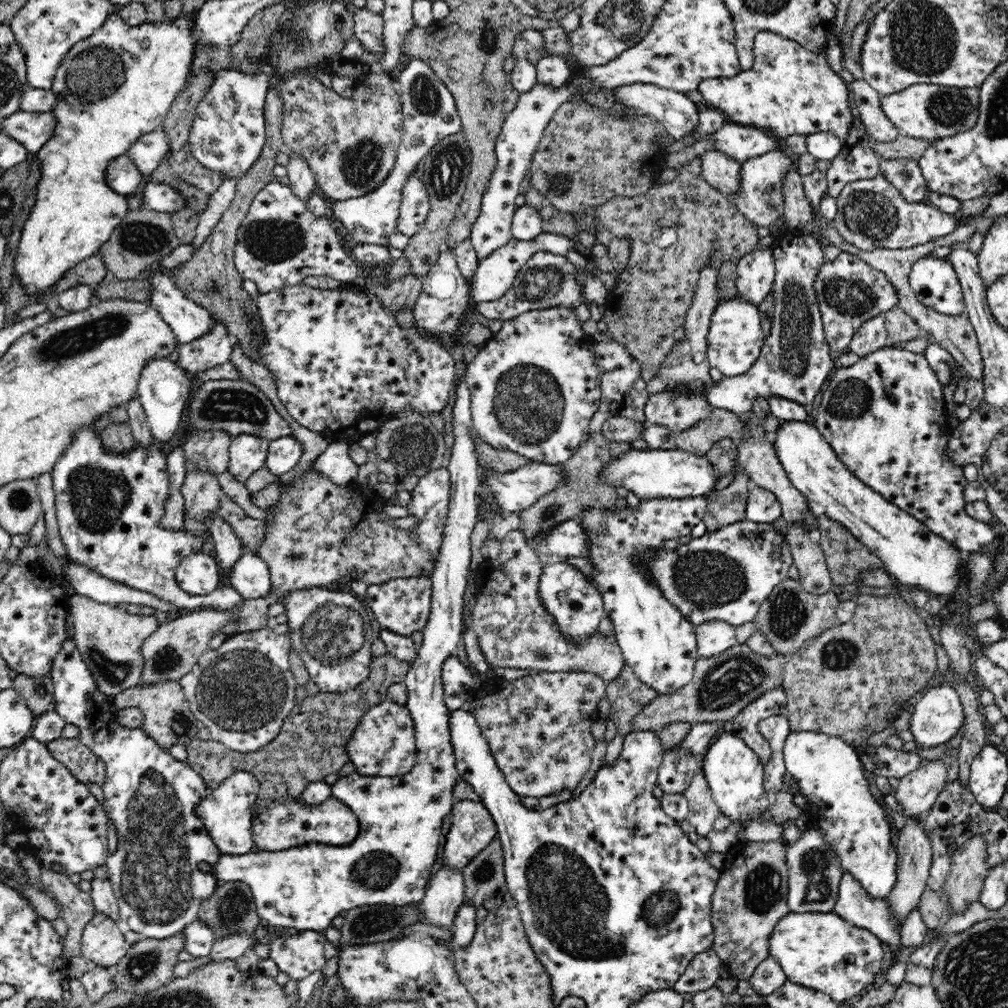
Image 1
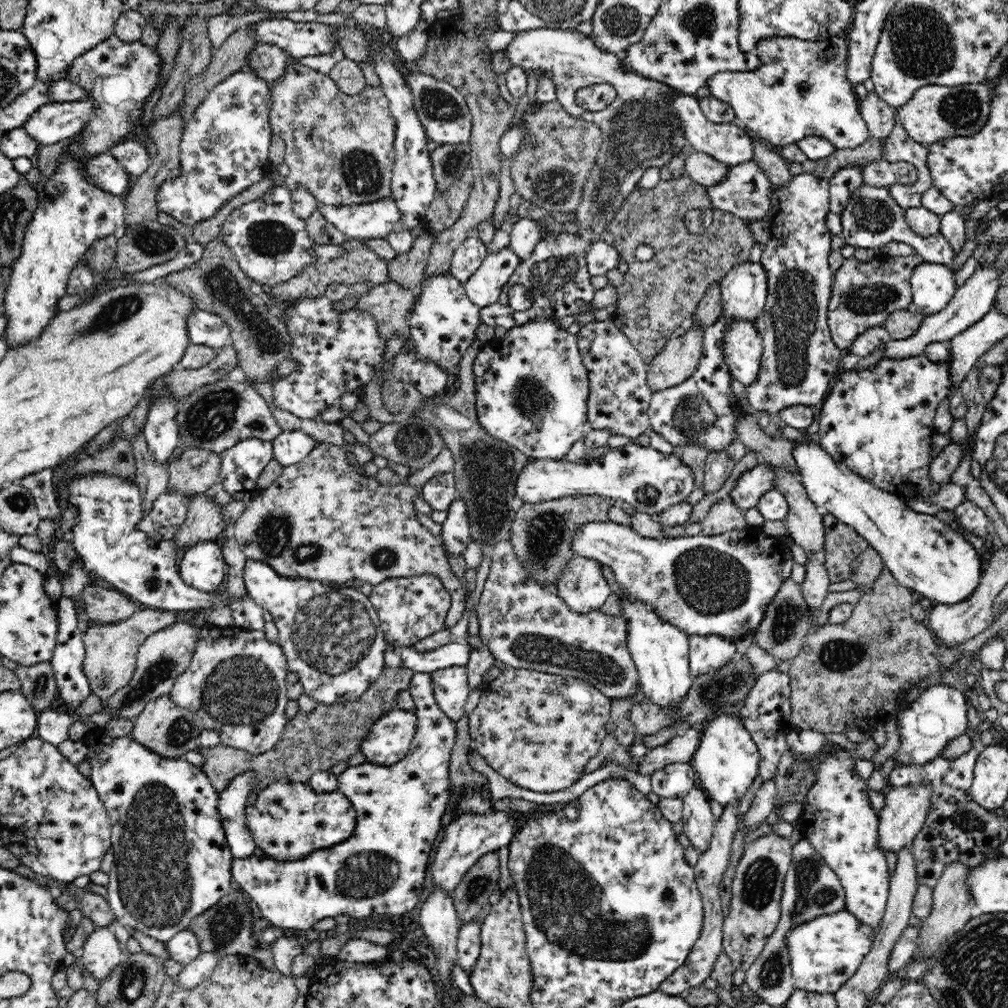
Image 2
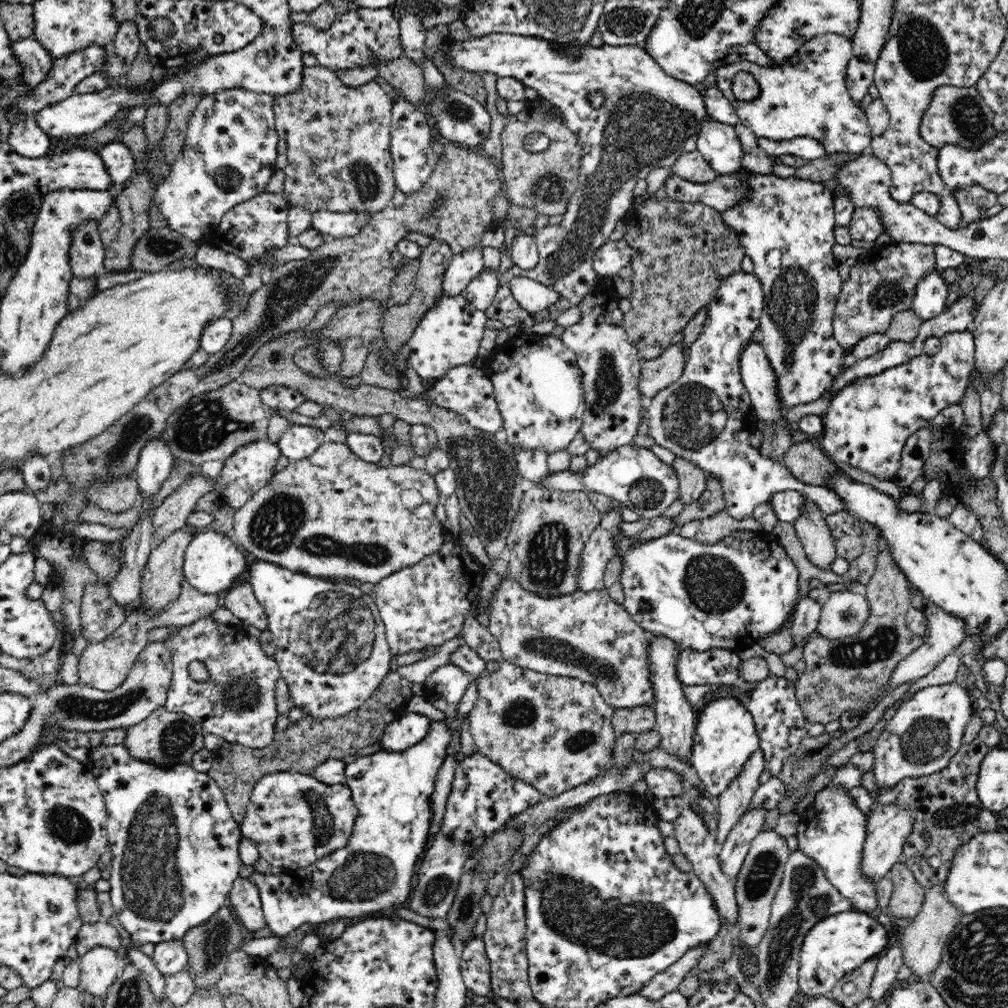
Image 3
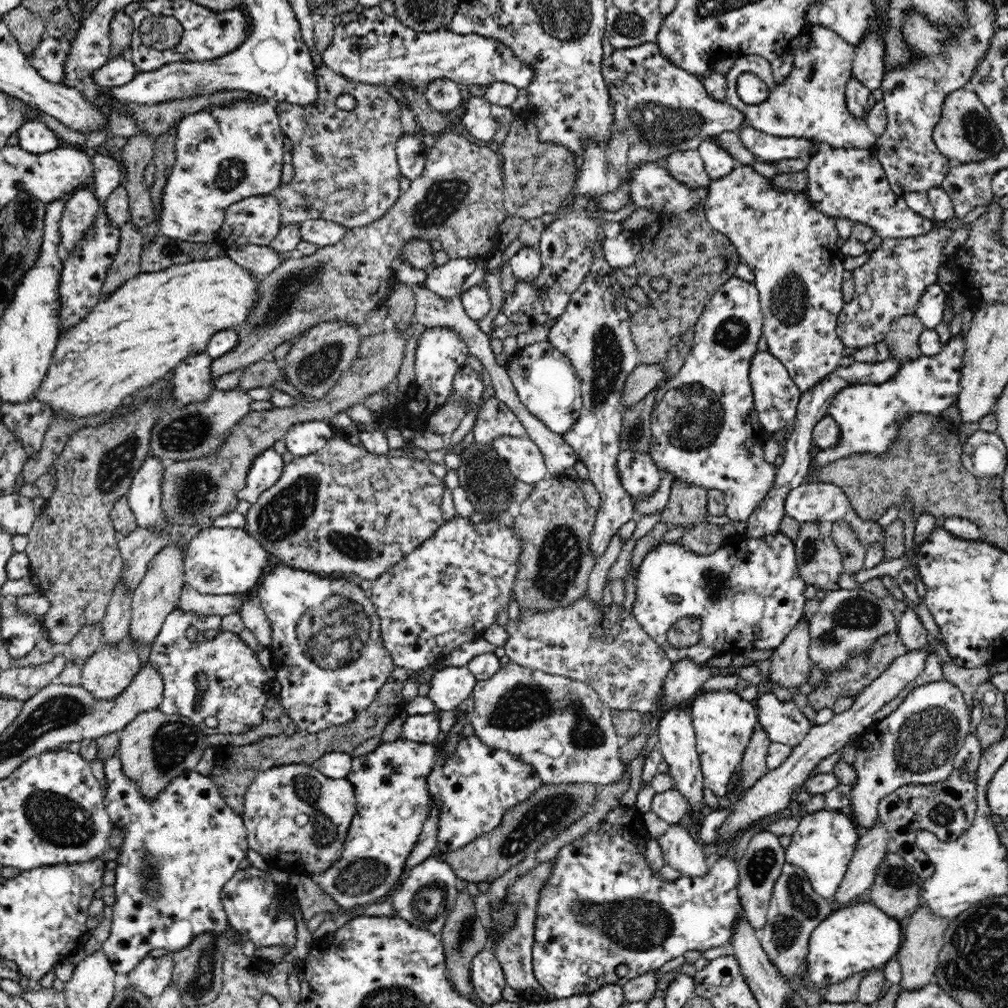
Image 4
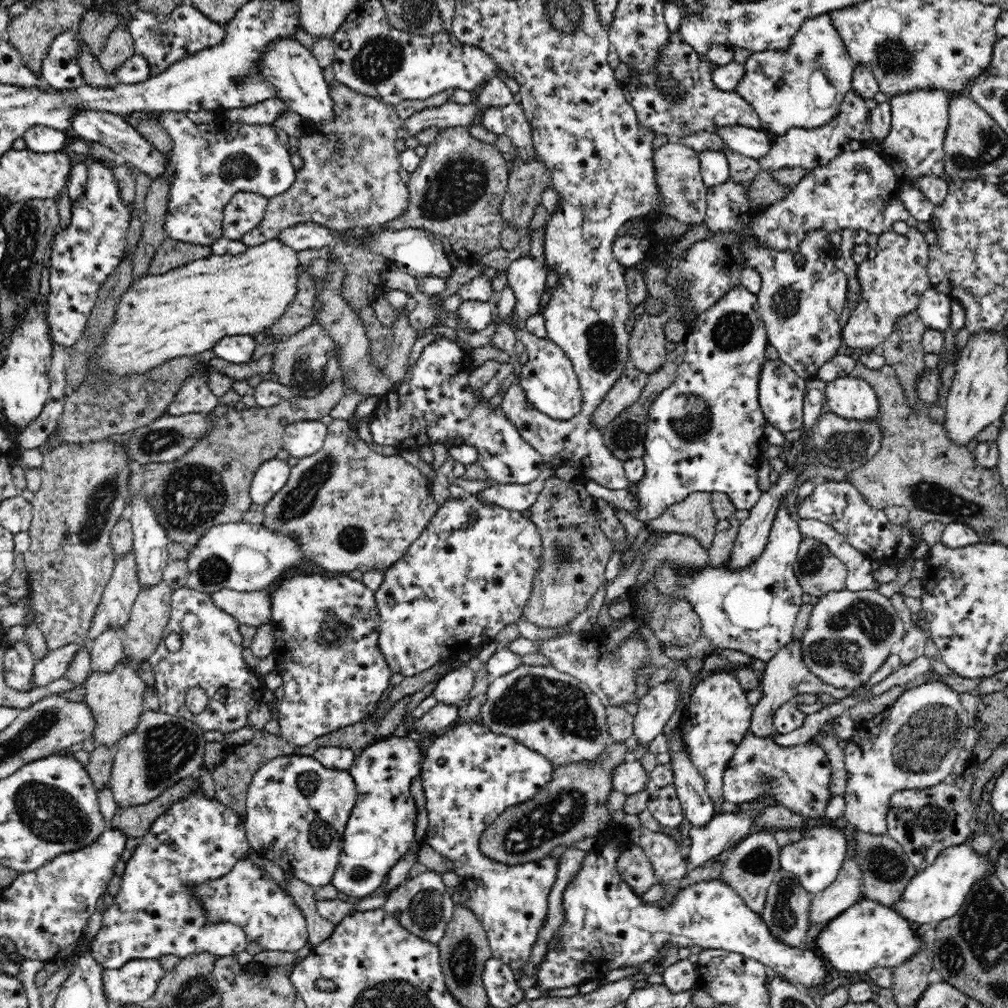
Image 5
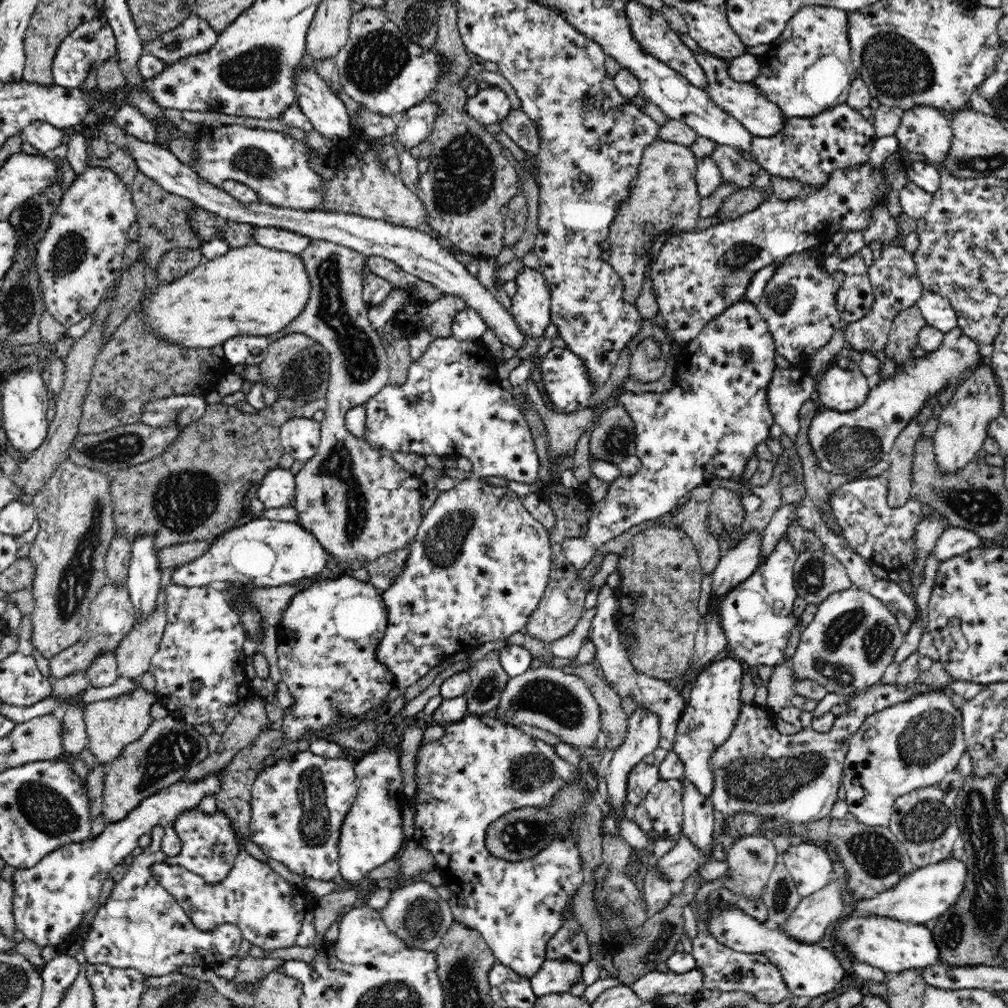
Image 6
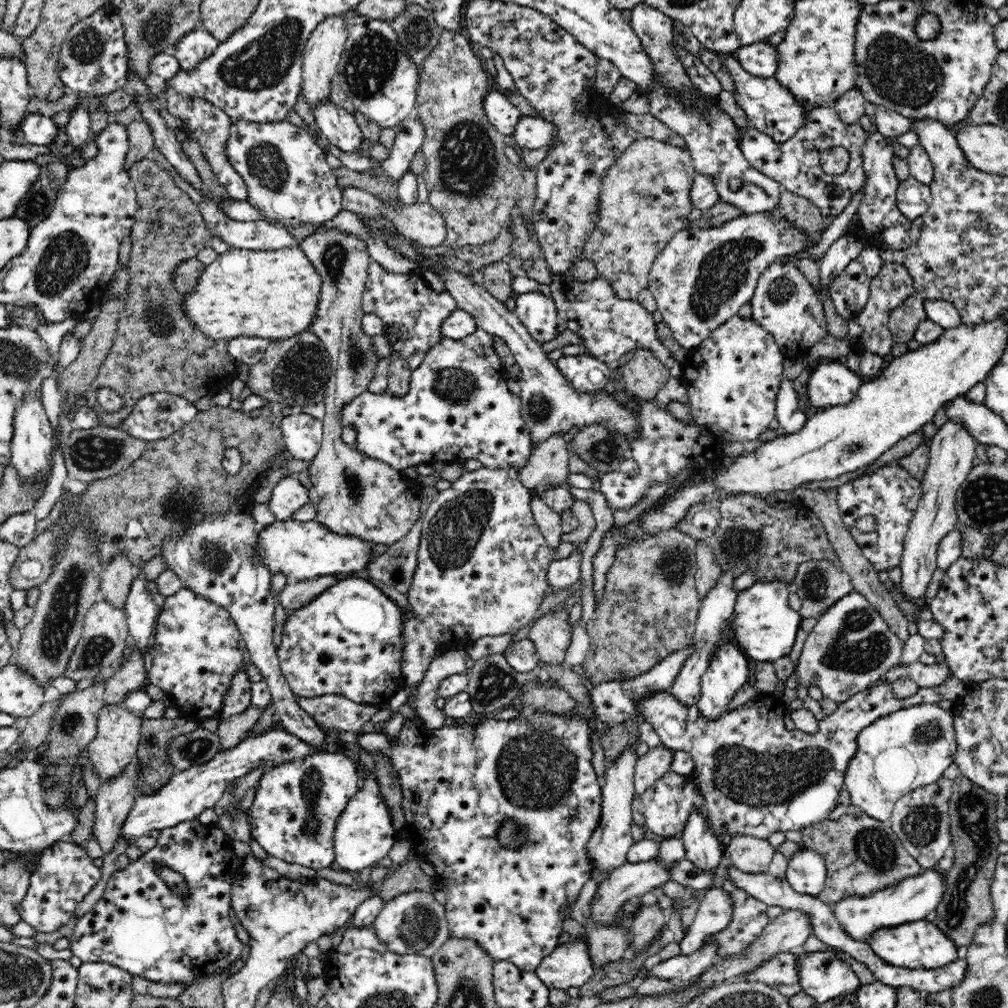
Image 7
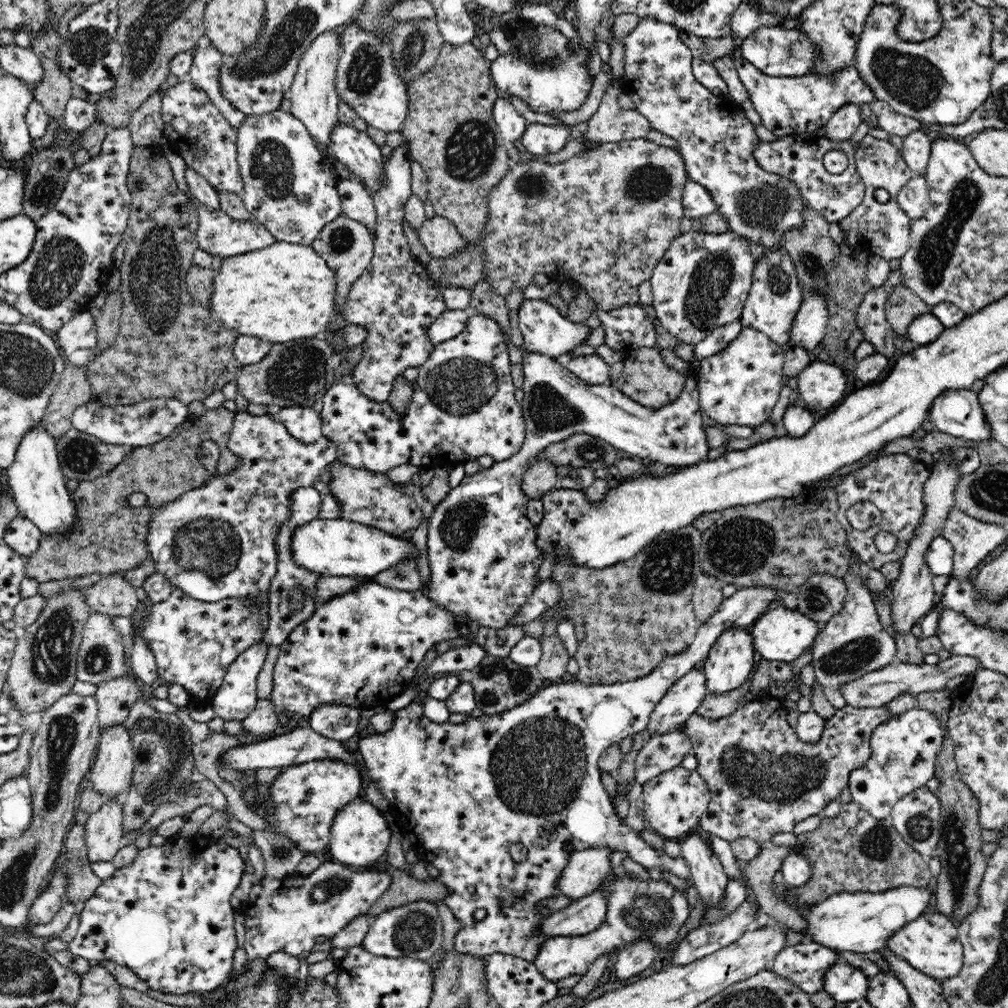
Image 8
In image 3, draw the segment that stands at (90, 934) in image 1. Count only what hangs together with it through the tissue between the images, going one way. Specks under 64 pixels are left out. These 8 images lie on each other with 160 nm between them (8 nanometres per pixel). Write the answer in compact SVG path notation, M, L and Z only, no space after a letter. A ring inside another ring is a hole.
M96 946L80 957L80 982L77 988L103 999L106 990L122 970L120 956L114 949Z

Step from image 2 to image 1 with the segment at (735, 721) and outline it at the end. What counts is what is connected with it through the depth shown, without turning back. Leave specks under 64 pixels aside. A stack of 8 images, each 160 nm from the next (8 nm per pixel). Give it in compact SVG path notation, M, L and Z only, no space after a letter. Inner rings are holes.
M731 732L722 733L720 737L718 738L716 737L716 739L710 745L710 748L707 750L706 754L704 754L704 756L700 758L700 761L703 767L704 774L706 775L706 780L708 781L713 799L715 800L715 803L718 805L720 812L726 815L730 819L730 822L738 823L738 825L742 825L742 826L746 826L750 823L755 823L755 822L761 823L762 821L768 822L768 823L776 823L776 825L780 825L780 827L782 827L783 829L782 837L778 840L780 841L780 843L784 843L784 845L790 846L790 845L793 845L796 841L800 840L800 838L803 836L803 832L800 831L800 829L798 828L794 820L788 820L788 822L784 822L784 824L777 824L777 822L775 822L775 820L773 820L773 818L771 818L771 816L767 814L767 812L769 811L769 808L775 803L775 794L777 792L774 792L772 794L770 794L770 792L767 792L767 790L765 789L765 784L764 784L765 765L760 762L759 756L754 751L752 751L752 749L748 747L748 745L746 745L746 743L744 743L744 741L740 739L740 737L736 735L732 735Z

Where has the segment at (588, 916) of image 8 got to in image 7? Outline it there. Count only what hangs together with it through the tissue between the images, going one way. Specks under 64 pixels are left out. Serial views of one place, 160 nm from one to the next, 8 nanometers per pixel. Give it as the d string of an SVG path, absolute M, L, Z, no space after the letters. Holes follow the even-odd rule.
M680 836L670 837L659 844L659 854L654 860L635 863L626 861L622 866L613 869L609 879L604 881L596 891L591 906L592 918L595 918L596 922L612 922L618 908L626 901L638 900L646 892L666 884L671 879L671 868L682 859L686 859L683 841Z

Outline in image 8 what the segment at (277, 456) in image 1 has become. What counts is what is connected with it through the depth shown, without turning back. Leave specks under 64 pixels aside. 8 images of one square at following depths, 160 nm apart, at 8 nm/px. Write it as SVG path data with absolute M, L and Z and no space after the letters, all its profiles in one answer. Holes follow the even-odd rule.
M312 407L283 408L275 416L300 443L312 444L323 435L321 416Z

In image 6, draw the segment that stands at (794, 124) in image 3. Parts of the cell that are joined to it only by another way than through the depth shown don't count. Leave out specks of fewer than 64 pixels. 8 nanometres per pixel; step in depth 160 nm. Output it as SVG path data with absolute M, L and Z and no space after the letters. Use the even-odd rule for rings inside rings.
M808 5L801 8L785 26L784 32L770 45L770 52L758 57L760 63L759 76L752 81L761 94L767 96L769 102L774 102L782 112L785 120L790 118L812 118L835 108L849 93L850 86L859 75L851 65L850 43L848 38L848 25L846 25L848 12L842 9ZM828 62L840 62L846 66L846 72L818 72L820 64Z

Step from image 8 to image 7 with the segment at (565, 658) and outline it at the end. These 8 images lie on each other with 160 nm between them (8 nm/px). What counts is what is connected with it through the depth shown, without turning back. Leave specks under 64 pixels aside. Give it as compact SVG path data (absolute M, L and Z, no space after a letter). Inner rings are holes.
M555 606L547 614L534 620L527 639L534 643L540 662L564 664L573 630L570 612L564 607Z

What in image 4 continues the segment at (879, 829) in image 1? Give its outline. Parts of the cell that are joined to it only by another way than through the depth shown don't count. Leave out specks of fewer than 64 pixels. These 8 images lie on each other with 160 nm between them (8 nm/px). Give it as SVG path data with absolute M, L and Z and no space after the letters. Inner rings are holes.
M821 809L804 815L785 850L786 862L806 872L814 890L824 898L832 898L838 890L854 854L861 832L848 810Z

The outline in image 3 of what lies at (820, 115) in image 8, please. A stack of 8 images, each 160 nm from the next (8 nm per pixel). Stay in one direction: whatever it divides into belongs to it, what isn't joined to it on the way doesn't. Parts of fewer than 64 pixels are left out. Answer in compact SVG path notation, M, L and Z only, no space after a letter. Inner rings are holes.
M492 33L484 35L483 37L470 39L469 41L462 43L453 41L453 43L450 43L449 45L443 45L443 50L446 51L446 54L450 56L450 60L452 60L456 66L460 66L460 68L463 68L468 72L478 73L480 76L484 72L492 72L492 74L496 74L498 77L516 78L516 80L524 84L526 88L534 89L536 93L541 95L545 101L554 104L561 111L563 121L572 131L572 133L574 133L574 135L578 135L578 139L580 139L580 143L582 143L582 160L580 160L578 188L576 188L576 192L572 193L572 196L568 201L568 210L566 210L566 214L563 215L564 220L562 220L558 226L552 226L552 224L549 224L536 232L534 237L536 244L538 245L538 264L536 264L534 268L530 268L530 270L524 270L523 268L520 268L518 265L514 264L506 272L502 273L499 278L498 292L496 293L495 300L492 301L492 304L485 310L485 315L488 319L500 321L503 327L510 328L510 326L516 326L521 328L523 331L530 331L530 328L534 326L534 324L556 320L561 313L568 310L568 308L572 308L574 304L580 303L581 300L584 300L586 296L588 296L594 284L597 283L596 279L598 276L596 271L594 271L594 267L592 266L592 255L594 255L594 252L596 252L596 250L598 250L602 244L609 241L608 238L610 238L610 233L612 230L614 230L614 228L616 228L617 222L619 220L624 220L627 212L630 210L630 208L632 208L636 197L633 191L636 188L637 180L640 180L640 178L646 178L646 176L648 176L648 174L650 174L650 172L652 172L652 170L655 168L664 168L666 164L674 164L675 160L680 156L697 150L697 139L700 132L700 126L702 126L703 121L706 121L711 117L706 113L706 108L703 104L702 89L697 86L686 84L682 80L677 80L676 77L667 76L667 74L663 72L662 67L660 67L660 65L658 65L658 63L656 63L656 61L654 61L654 59L652 59L652 57L650 57L646 51L644 51L644 48L639 45L614 47L602 44L602 46L592 46L589 42L586 42L586 44L568 44L568 46L565 46L565 44L552 44L549 40L542 38L541 36ZM597 89L606 94L606 102L604 102L604 106L602 106L600 110L594 110L592 106L588 105L588 100L586 100L588 93L596 92ZM516 276L536 280L536 282L540 282L544 286L554 289L554 291L558 292L558 300L556 300L554 304L550 304L550 306L547 306L544 308L544 310L537 313L522 310L520 305L518 305L518 302L516 302L516 299L514 299L514 296L512 296L512 291L510 291L511 278Z

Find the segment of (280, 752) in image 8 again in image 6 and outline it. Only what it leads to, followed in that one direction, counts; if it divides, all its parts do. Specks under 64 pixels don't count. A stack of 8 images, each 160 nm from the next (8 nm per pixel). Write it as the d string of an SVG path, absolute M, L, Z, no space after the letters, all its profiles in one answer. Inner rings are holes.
M221 771L193 783L178 781L162 792L143 800L122 820L108 823L99 836L80 843L62 845L32 868L16 869L12 879L12 915L15 930L20 931L24 938L40 948L63 948L72 945L78 931L76 928L82 924L84 914L99 906L100 890L102 884L110 877L109 872L138 846L138 839L142 834L161 824L165 830L160 842L160 851L168 857L180 853L182 841L172 828L172 820L180 812L199 806L202 796L216 795L216 792L220 792L220 773Z

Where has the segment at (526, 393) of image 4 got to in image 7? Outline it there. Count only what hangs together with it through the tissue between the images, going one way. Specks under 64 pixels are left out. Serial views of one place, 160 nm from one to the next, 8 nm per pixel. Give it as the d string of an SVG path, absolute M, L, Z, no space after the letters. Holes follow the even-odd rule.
M583 354L560 357L556 362L556 370L568 381L576 393L595 393L602 391L610 380L608 365L592 356Z

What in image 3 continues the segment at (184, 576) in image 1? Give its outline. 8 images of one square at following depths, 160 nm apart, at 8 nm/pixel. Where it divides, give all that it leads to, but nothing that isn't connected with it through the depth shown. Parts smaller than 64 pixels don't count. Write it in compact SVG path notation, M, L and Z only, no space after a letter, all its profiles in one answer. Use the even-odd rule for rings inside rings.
M202 530L194 535L185 551L183 574L196 591L206 595L227 592L238 580L246 577L251 559L229 536L216 531Z

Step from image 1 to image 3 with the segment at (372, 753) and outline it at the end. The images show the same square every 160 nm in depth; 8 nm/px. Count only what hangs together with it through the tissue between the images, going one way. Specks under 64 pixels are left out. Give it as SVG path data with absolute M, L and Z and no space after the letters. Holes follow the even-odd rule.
M405 712L396 720L390 720L380 738L379 750L386 754L400 754L403 750L420 742L430 726L430 719L422 713Z

